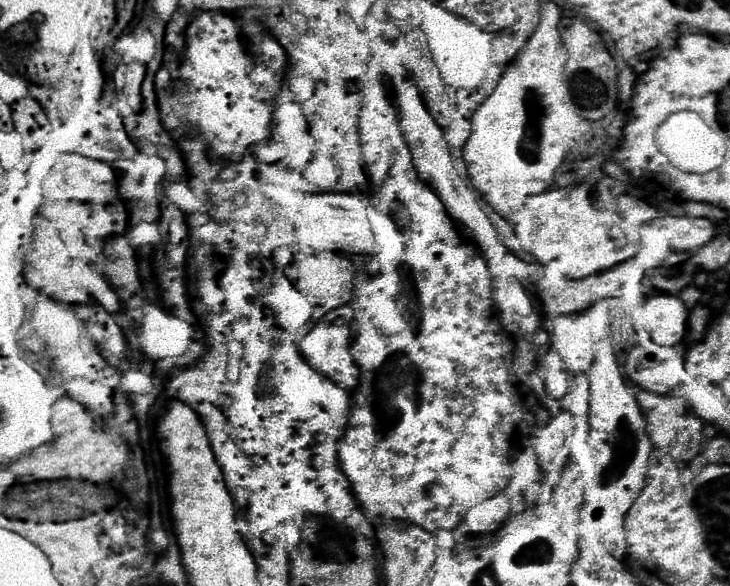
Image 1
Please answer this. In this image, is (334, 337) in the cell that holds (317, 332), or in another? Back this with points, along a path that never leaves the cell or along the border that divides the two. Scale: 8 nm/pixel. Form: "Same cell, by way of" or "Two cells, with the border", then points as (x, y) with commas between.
Same cell, by way of (325, 337)

